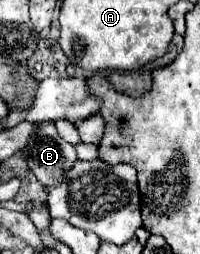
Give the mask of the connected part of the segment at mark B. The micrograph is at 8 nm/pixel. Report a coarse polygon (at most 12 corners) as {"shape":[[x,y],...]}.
{"shape":[[42,121],[26,161],[48,187],[74,165],[76,151],[54,123]]}

